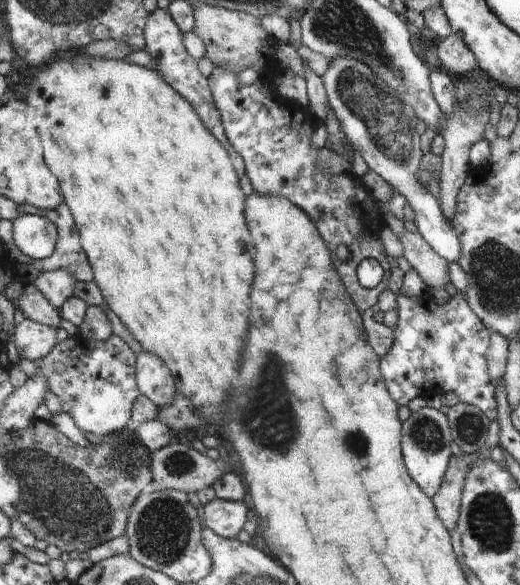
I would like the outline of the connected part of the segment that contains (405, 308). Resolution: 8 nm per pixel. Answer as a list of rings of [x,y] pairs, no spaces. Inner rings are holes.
[[[390,268],[387,289],[396,299],[397,323],[393,330],[393,343],[388,352],[379,358],[379,368],[385,387],[397,407],[406,406],[413,397],[429,398],[442,393],[454,393],[459,402],[476,407],[489,421],[496,419],[496,396],[494,385],[489,381],[486,372],[486,351],[490,335],[488,329],[477,319],[472,309],[469,309],[462,293],[456,292],[444,304],[433,305],[430,290],[417,297],[407,297],[403,294],[401,281],[404,273],[396,268]]]

